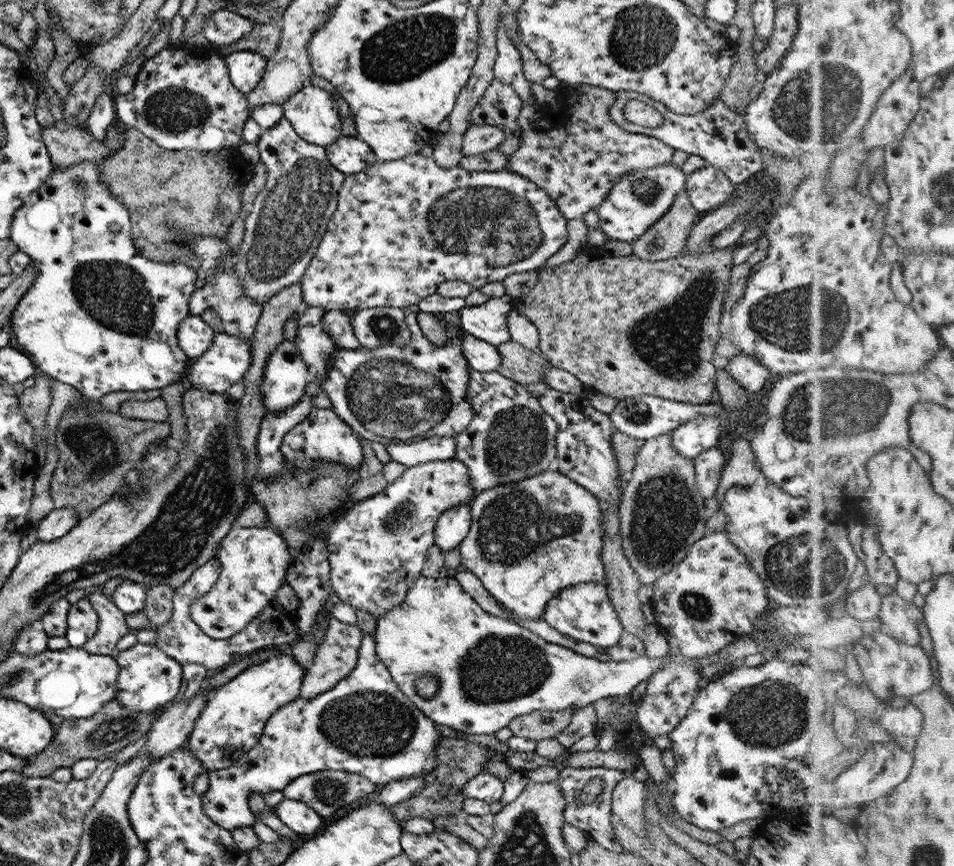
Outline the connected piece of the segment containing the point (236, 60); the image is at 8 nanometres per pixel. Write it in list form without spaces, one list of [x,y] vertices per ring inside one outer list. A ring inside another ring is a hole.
[[[240,50],[222,54],[227,65],[231,84],[241,94],[249,94],[253,87],[264,76],[267,57],[251,50]]]

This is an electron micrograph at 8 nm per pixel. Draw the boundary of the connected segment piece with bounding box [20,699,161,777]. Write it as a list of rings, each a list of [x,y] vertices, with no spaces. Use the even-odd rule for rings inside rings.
[[[111,699],[92,717],[63,719],[61,724],[55,727],[51,744],[35,754],[31,761],[21,768],[20,772],[26,777],[49,777],[55,772],[56,768],[69,769],[77,760],[97,759],[99,756],[105,756],[105,754],[111,757],[124,746],[134,743],[143,734],[147,733],[159,712],[161,712],[161,708],[152,712],[127,710],[116,700]],[[59,745],[64,746],[63,749],[57,749]]]

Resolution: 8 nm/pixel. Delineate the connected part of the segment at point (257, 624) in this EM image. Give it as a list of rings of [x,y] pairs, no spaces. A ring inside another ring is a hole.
[[[216,558],[209,559],[192,570],[190,577],[174,590],[173,599],[171,599],[172,614],[169,621],[153,629],[155,631],[154,645],[162,650],[163,654],[175,660],[180,666],[199,664],[209,673],[215,673],[259,650],[283,647],[285,644],[300,638],[299,629],[295,625],[296,612],[287,612],[274,601],[262,609],[261,613],[257,614],[257,617],[249,622],[244,630],[233,637],[217,640],[203,634],[190,620],[188,609],[191,607],[191,603],[195,602],[195,599],[201,598],[211,589],[211,585],[216,581],[219,573],[220,562]]]

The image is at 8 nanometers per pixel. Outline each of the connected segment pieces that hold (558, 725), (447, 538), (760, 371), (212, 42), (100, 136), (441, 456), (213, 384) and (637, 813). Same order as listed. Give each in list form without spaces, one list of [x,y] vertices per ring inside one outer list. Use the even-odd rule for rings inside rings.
[[[571,709],[562,711],[534,710],[529,714],[519,715],[508,722],[507,728],[512,737],[539,741],[554,738],[569,724]]]
[[[469,503],[452,506],[443,511],[437,519],[433,529],[434,546],[438,546],[441,552],[447,552],[458,546],[466,537],[470,529],[470,505]]]
[[[742,352],[729,359],[724,368],[730,377],[749,394],[757,393],[763,386],[763,382],[769,378],[770,373],[760,365],[760,362],[749,358]]]
[[[221,8],[205,19],[201,33],[211,47],[218,48],[233,44],[235,40],[241,40],[249,34],[254,25],[247,17],[228,11],[227,8]]]
[[[110,90],[101,93],[95,99],[95,104],[91,107],[91,112],[83,126],[85,131],[99,142],[105,140],[105,133],[115,125],[114,101],[114,95]]]
[[[453,436],[431,437],[411,444],[389,445],[386,453],[391,461],[410,467],[424,462],[453,459],[455,441]]]
[[[225,332],[215,334],[210,347],[201,356],[189,360],[184,375],[187,388],[225,394],[231,384],[241,381],[242,376],[247,372],[251,360],[249,341],[251,338],[249,340],[237,338]]]
[[[629,770],[623,771],[621,780],[613,787],[610,802],[612,819],[630,828],[637,837],[644,837],[643,786],[642,782],[630,775]]]

